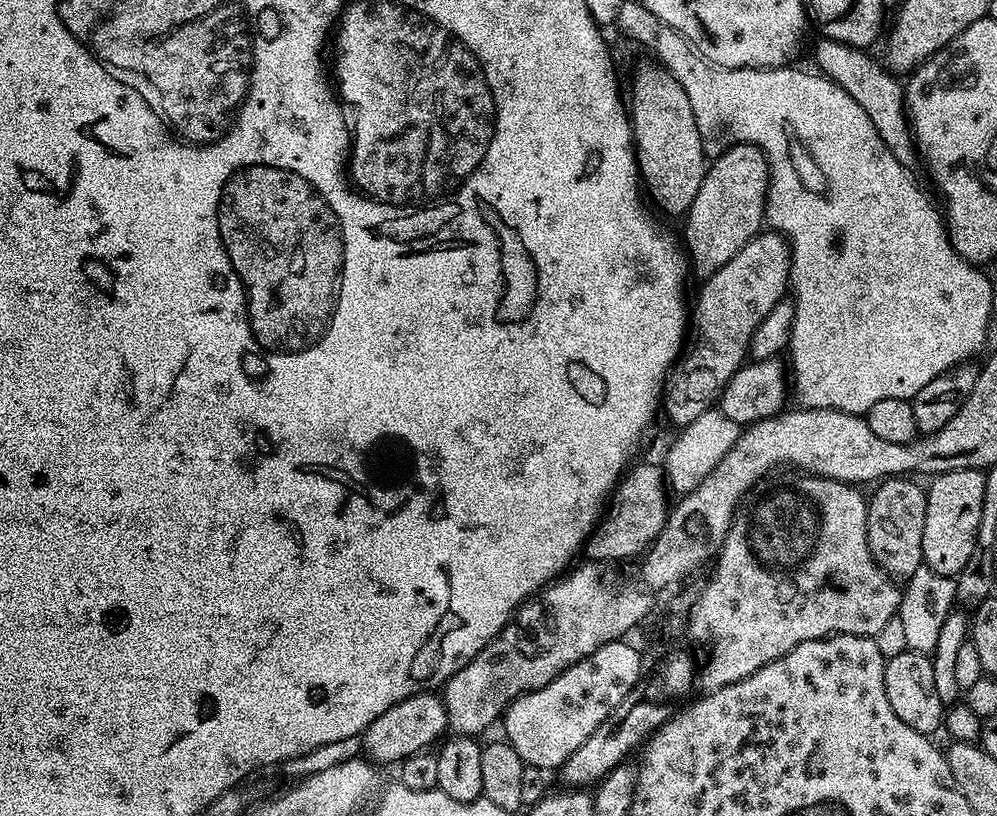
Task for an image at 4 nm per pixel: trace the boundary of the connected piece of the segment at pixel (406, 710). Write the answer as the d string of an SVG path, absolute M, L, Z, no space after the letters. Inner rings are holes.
M435 691L419 692L390 706L386 714L378 714L378 718L370 722L370 726L362 733L362 752L373 765L396 766L415 752L431 749L448 731L448 715L443 699Z

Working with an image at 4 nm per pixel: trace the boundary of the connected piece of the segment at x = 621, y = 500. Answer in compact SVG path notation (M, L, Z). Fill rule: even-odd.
M635 464L620 477L620 483L607 501L600 523L593 528L592 535L582 549L589 561L605 562L604 560L628 560L636 555L639 557L656 541L668 521L670 488L661 465Z

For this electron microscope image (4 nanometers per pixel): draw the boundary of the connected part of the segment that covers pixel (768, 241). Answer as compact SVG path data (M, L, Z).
M764 230L750 242L746 242L746 246L742 246L742 250L738 250L738 254L734 254L734 258L726 262L726 266L713 272L701 283L704 285L696 296L696 305L693 303L690 308L690 343L683 349L682 355L673 364L664 382L662 412L663 415L664 412L668 415L670 423L687 426L694 422L694 418L709 411L711 404L708 403L711 400L713 403L726 386L726 382L730 382L736 371L744 367L754 330L758 328L762 318L766 318L766 314L774 310L779 300L785 299L790 288L791 275L792 249L788 247L787 239L775 230Z

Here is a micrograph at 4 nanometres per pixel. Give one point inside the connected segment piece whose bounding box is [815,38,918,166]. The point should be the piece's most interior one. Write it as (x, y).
(873, 86)

